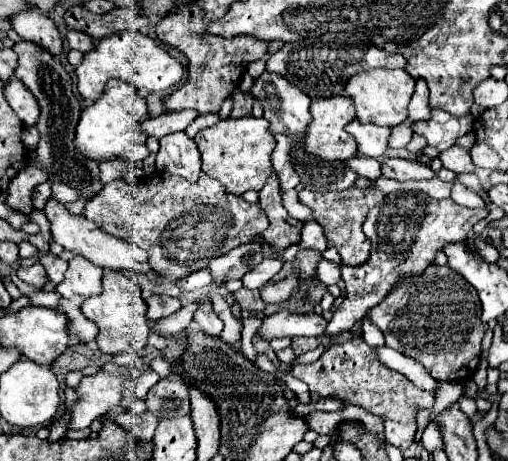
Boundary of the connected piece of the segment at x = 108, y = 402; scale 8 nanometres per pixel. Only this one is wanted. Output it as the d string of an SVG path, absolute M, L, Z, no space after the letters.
M98 371L96 375L82 377L76 387L78 401L70 407L68 429L86 429L96 417L106 415L122 399L124 379L122 375L112 375Z

